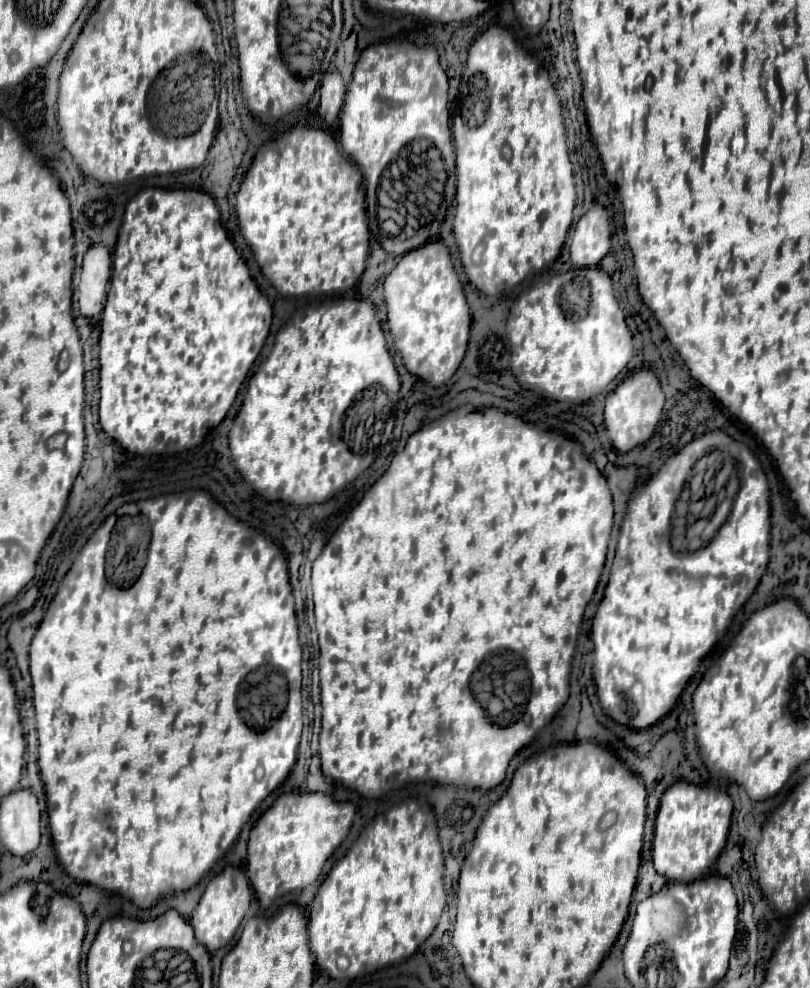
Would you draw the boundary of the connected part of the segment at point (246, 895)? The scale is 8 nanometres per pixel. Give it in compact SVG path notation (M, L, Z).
M226 866L218 876L214 876L210 880L210 884L206 886L192 918L190 918L190 926L194 928L196 940L208 950L208 952L216 952L220 948L224 948L236 934L236 930L242 924L242 918L246 916L248 908L252 902L252 890L250 890L250 882L246 880L246 874L234 866Z

